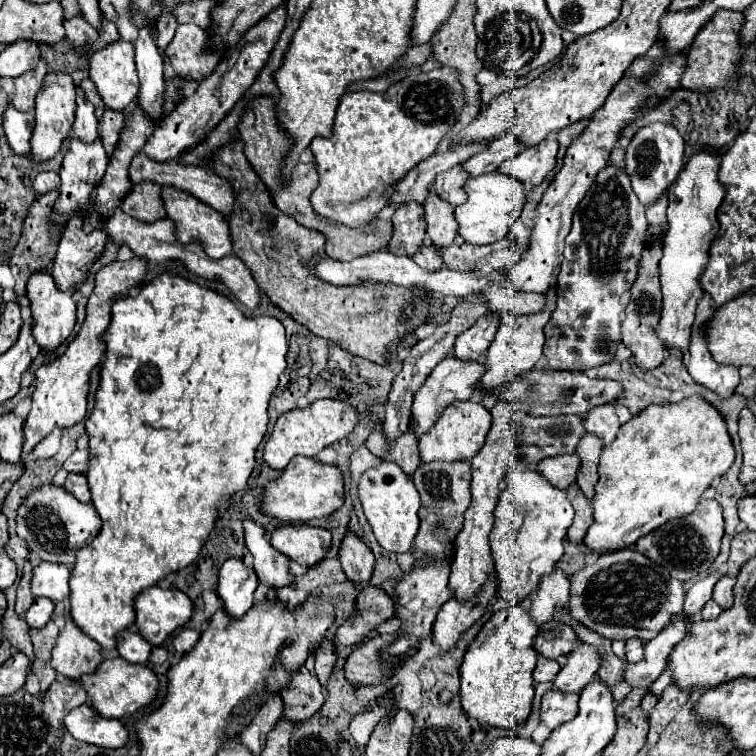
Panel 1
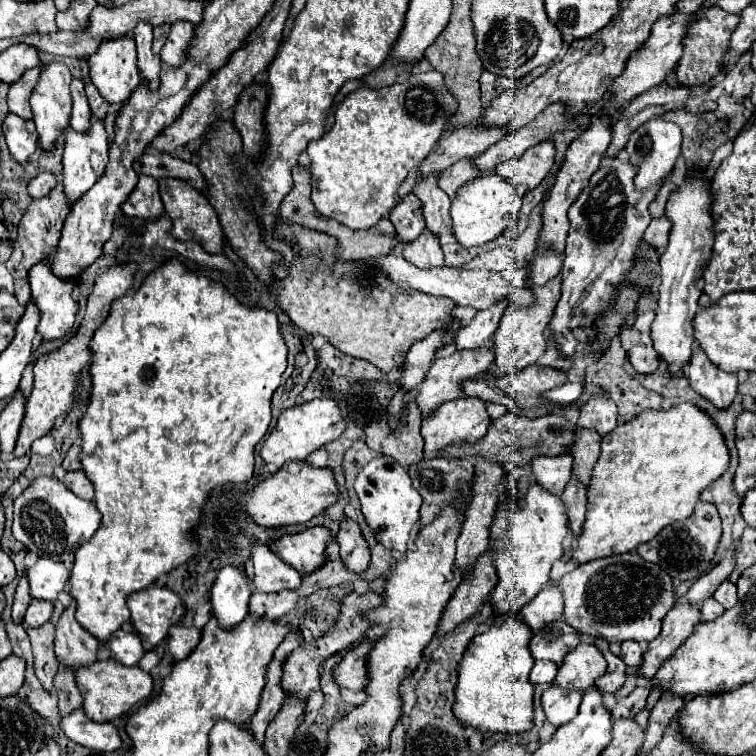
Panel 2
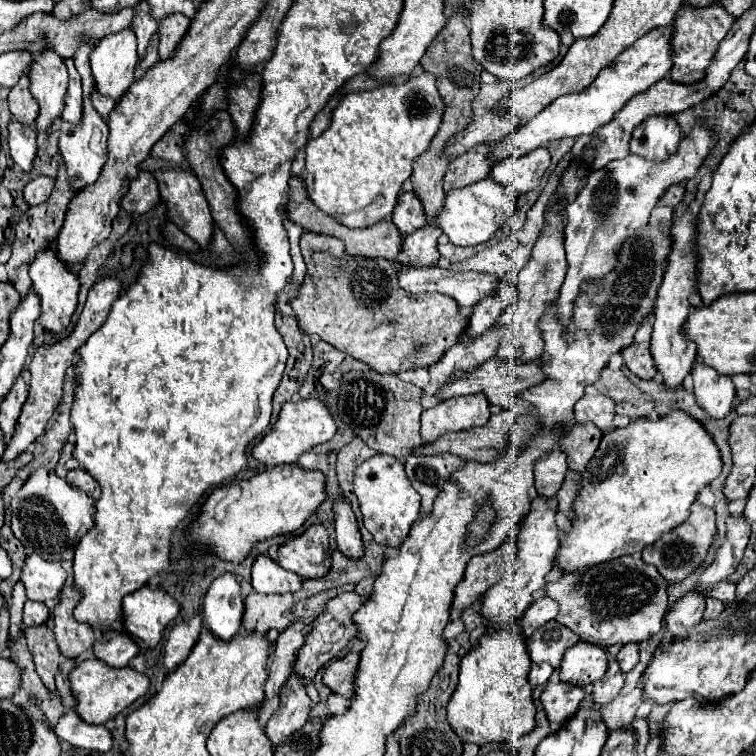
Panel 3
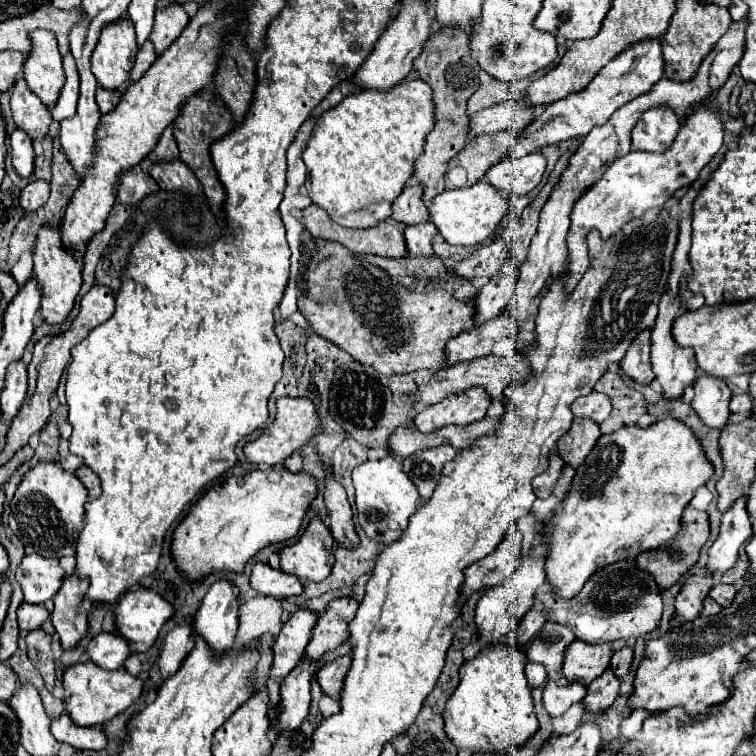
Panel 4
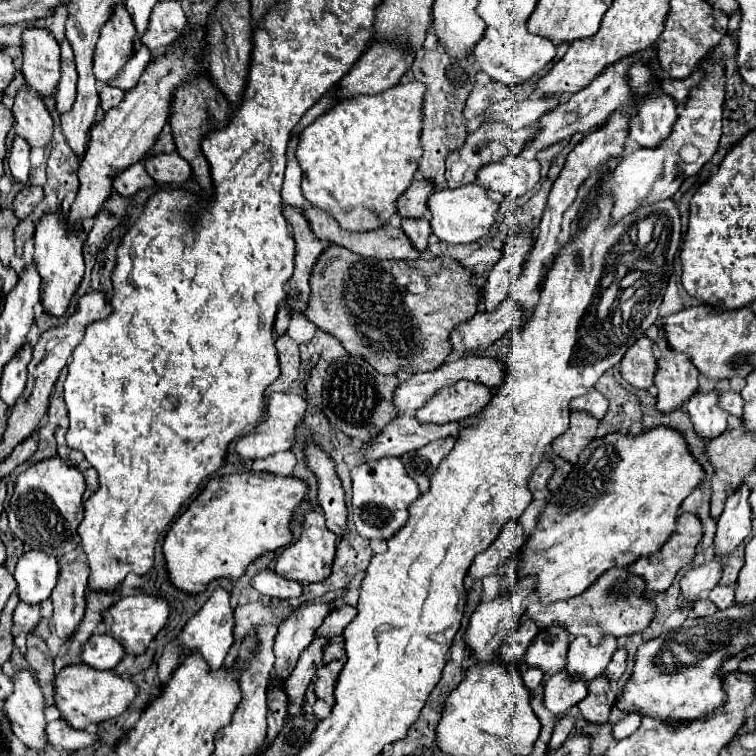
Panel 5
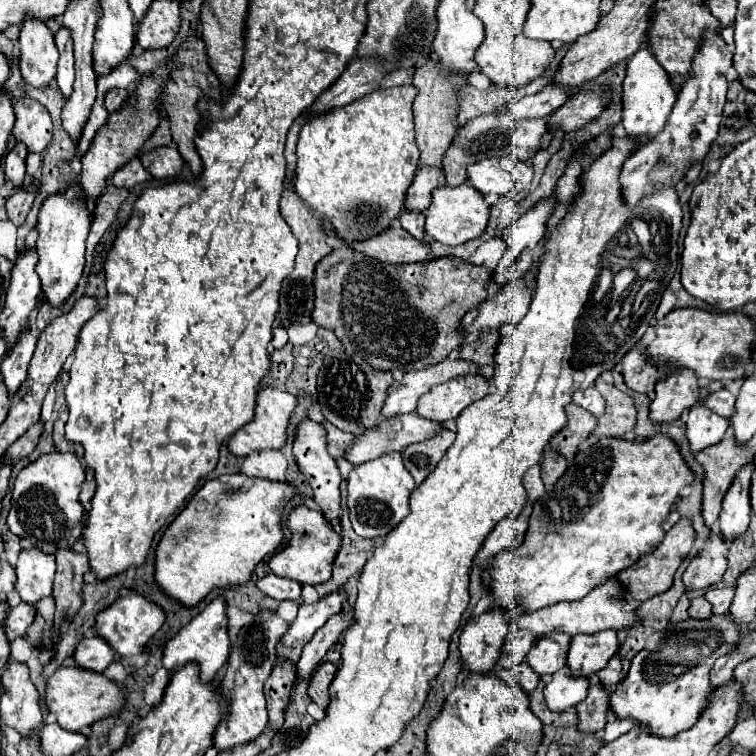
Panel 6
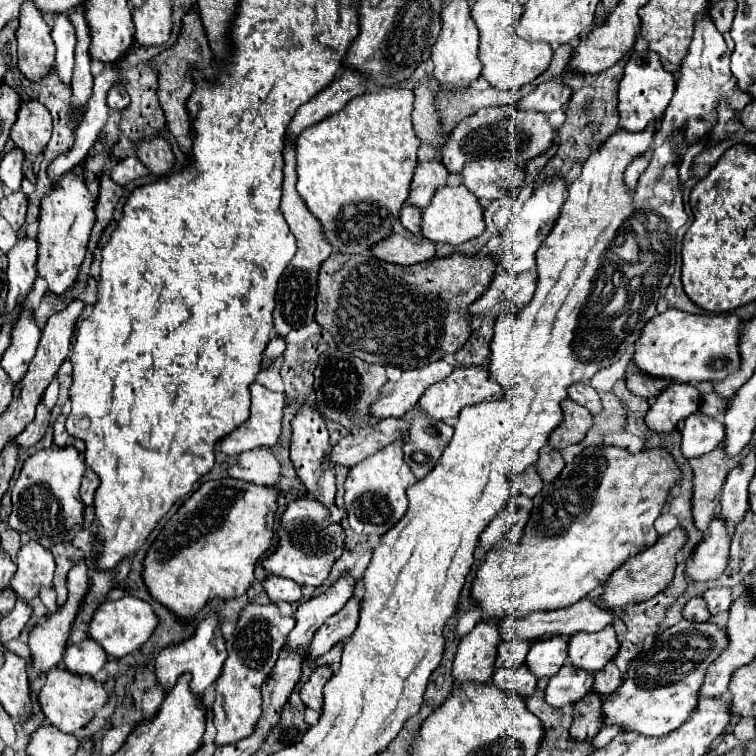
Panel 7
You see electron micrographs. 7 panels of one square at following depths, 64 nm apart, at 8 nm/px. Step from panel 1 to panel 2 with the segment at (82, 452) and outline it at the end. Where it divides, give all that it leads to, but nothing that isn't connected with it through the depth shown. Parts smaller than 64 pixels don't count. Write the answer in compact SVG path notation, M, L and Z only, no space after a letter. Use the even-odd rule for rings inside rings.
M74 444L68 450L68 454L66 454L64 462L62 462L62 468L64 470L82 470L82 464L80 464L80 444Z

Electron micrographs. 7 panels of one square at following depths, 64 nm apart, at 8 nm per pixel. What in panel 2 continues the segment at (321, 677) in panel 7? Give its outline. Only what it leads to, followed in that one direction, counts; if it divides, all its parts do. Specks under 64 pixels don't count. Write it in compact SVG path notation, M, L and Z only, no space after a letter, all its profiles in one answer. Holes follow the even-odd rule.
M362 640L358 646L346 652L342 662L334 668L334 680L340 688L362 690L368 684L368 654L374 648L374 640Z

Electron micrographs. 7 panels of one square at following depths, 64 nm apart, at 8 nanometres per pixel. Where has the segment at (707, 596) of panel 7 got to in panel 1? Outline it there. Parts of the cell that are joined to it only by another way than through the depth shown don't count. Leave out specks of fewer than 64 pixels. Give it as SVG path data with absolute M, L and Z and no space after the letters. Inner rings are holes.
M722 576L722 578L716 582L716 586L714 586L712 600L714 600L716 604L720 604L724 610L732 606L732 600L734 600L734 596L732 596L732 586L734 586L734 578L730 578L730 576Z

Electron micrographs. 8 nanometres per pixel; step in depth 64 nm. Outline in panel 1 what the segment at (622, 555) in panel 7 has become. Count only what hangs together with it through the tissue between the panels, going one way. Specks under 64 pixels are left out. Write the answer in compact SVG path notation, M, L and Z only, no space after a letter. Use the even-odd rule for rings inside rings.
M684 398L676 404L652 404L636 414L630 422L622 424L616 442L604 448L600 458L600 480L596 484L596 500L594 500L594 524L588 528L588 536L584 540L586 548L594 552L612 552L636 544L638 538L646 536L660 524L688 516L694 512L704 490L718 480L736 458L736 450L732 446L732 438L728 434L728 426L724 416L704 398Z

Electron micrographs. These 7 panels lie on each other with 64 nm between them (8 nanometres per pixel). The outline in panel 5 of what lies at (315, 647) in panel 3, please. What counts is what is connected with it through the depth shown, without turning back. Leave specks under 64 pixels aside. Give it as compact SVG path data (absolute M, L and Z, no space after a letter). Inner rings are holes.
M342 604L342 606L334 606L332 612L324 618L322 626L316 630L316 636L324 638L326 642L332 642L334 638L342 636L344 628L348 626L348 622L352 622L352 618L356 616L356 608L350 604Z

